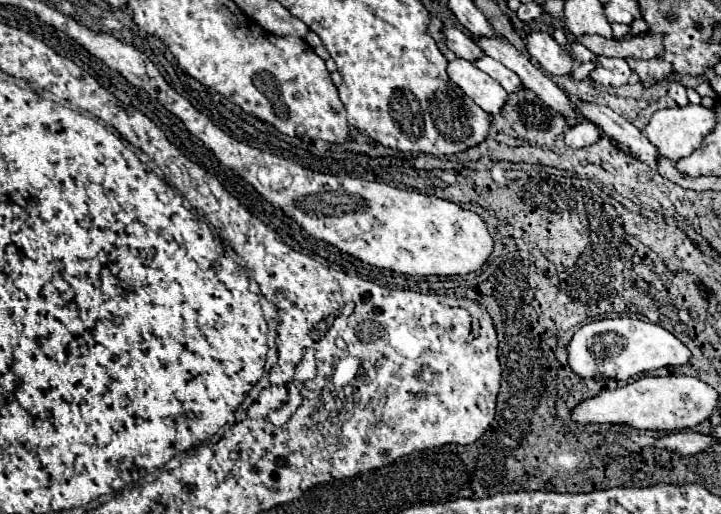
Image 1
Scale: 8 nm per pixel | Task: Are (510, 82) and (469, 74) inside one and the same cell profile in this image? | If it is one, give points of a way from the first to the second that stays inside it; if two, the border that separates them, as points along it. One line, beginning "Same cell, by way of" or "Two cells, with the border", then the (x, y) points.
Two cells, with the border (474, 62), (481, 71), (495, 79), (508, 94)

